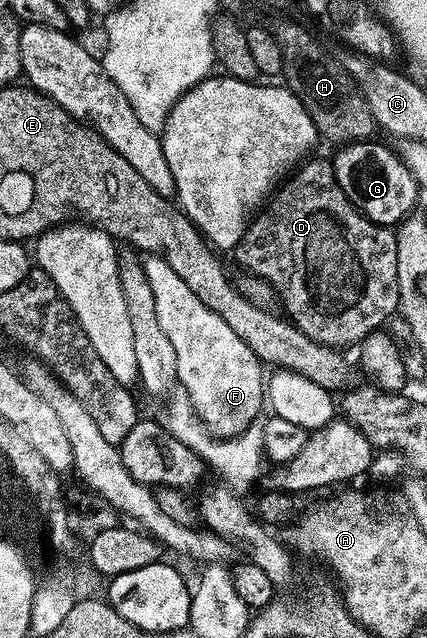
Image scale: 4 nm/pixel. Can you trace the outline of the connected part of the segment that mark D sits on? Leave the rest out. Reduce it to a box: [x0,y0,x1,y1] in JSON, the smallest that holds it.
[236,158,402,349]

